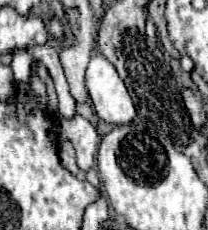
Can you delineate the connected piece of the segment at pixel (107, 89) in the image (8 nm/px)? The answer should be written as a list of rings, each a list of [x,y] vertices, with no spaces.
[[[100,54],[92,56],[86,68],[84,84],[92,98],[92,106],[102,122],[120,126],[134,120],[136,108],[122,78],[114,70],[114,64],[110,64]]]

